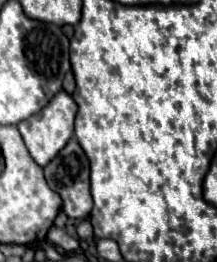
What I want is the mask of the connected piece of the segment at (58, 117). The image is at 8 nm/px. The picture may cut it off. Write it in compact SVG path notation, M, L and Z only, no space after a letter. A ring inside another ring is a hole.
M62 89L62 91L58 91L58 93L52 97L52 101L50 101L44 109L40 109L40 111L38 111L36 115L32 115L30 119L24 119L24 121L18 123L18 131L20 131L20 135L22 135L24 143L26 143L32 159L34 159L38 165L44 167L46 163L50 163L50 161L56 157L56 153L68 143L68 139L70 139L72 133L74 133L74 117L76 117L76 111L78 111L76 101L72 99L70 93L66 93L66 91Z

